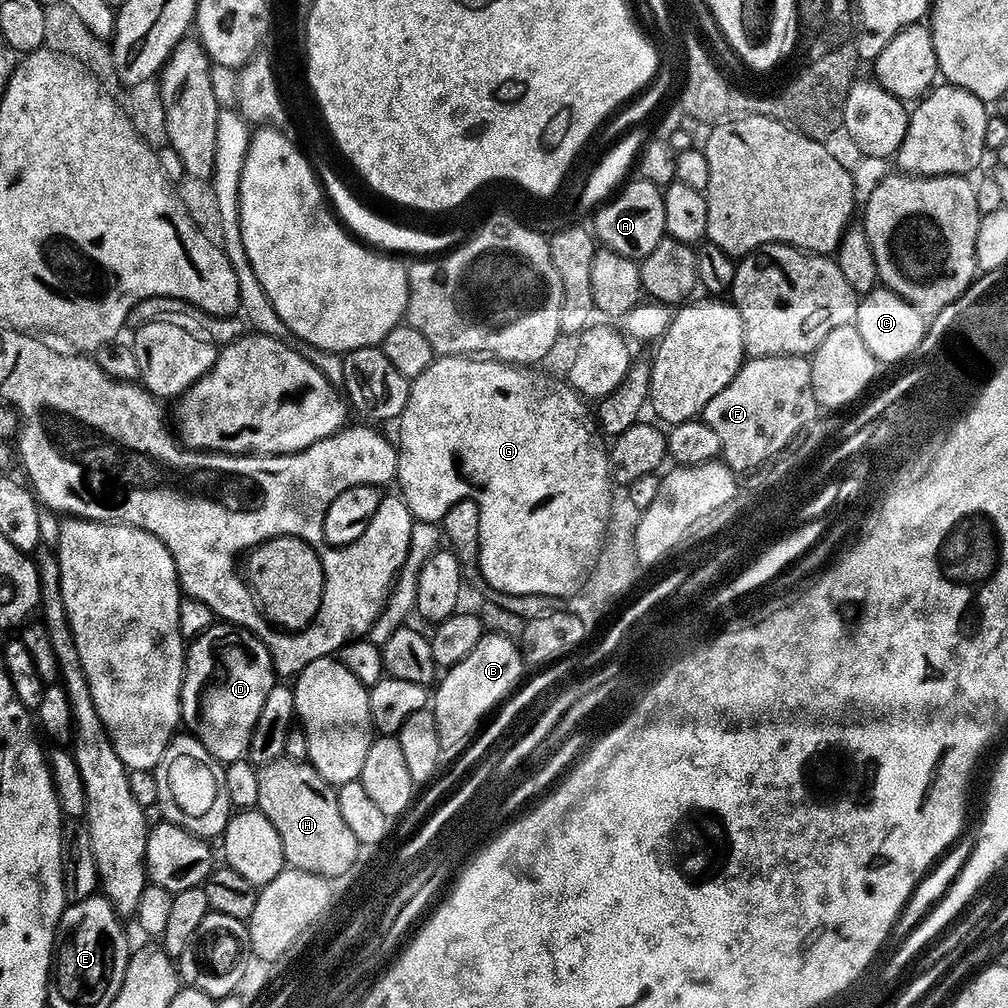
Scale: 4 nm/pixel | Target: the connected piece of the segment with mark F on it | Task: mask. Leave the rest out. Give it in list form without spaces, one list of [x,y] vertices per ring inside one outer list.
[[[757,356],[749,359],[739,374],[706,406],[702,419],[714,429],[722,441],[722,460],[733,472],[740,474],[744,456],[772,452],[772,448],[756,448],[756,428],[760,428],[760,412],[776,400],[792,396],[792,404],[813,404],[816,395],[812,389],[812,362],[807,356]]]

